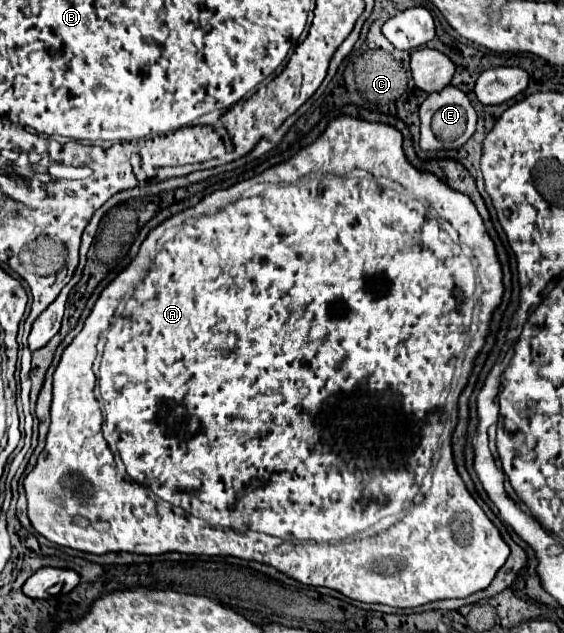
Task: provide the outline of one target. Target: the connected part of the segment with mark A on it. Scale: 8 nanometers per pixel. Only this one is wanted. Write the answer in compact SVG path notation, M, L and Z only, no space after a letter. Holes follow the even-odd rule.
M340 116L328 124L326 132L312 146L300 150L284 164L272 166L270 170L240 181L230 188L217 190L196 206L174 215L154 228L142 242L140 252L132 260L132 264L104 288L90 316L86 318L82 332L62 352L60 364L54 372L54 400L50 408L52 424L48 430L46 446L38 456L38 466L24 480L24 488L28 494L28 518L34 530L58 546L68 546L88 554L186 552L204 556L238 556L242 560L268 564L302 584L338 588L338 592L352 600L376 602L392 608L416 608L444 598L466 598L478 590L484 590L492 582L500 566L506 562L510 548L502 540L498 528L486 518L484 510L466 490L462 478L456 472L456 466L438 464L438 460L444 436L448 436L452 448L452 432L442 432L442 428L446 416L444 402L450 392L456 358L462 354L462 350L463 361L465 356L472 358L478 354L488 332L490 316L502 300L502 268L496 256L494 242L488 236L482 216L470 198L454 192L452 188L446 188L446 184L442 184L432 174L430 182L420 182L420 174L428 172L418 172L408 164L402 150L402 134L396 128ZM477 276L484 288L480 296L478 334L470 340L468 348L464 349L474 310L472 296ZM116 306L124 306L120 316L114 314ZM446 312L448 316L452 316L444 322ZM100 336L105 338L106 344L102 364L96 375L92 372L92 362L97 357L96 344ZM102 414L103 422L105 421L116 442L116 453L103 436ZM148 488L162 500L154 500L154 494ZM168 502L186 508L190 514L204 518L212 526L202 524L194 516L176 514Z

